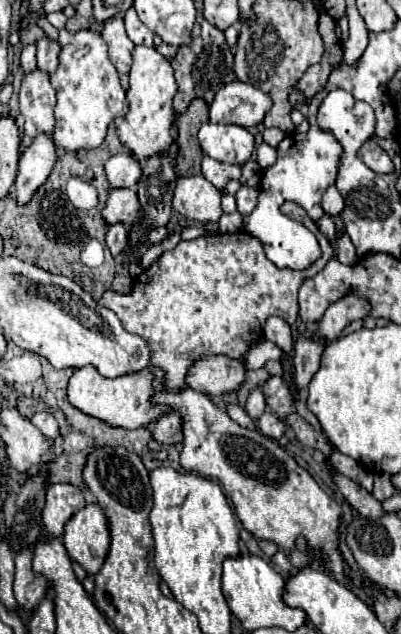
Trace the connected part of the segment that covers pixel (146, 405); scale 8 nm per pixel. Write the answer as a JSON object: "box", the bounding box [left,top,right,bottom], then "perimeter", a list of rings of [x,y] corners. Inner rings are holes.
{"box":[68,366,170,428],"perimeter":[[[84,366],[74,370],[68,384],[68,398],[78,410],[100,418],[110,426],[122,428],[148,426],[162,414],[170,412],[168,406],[152,406],[152,394],[152,370],[142,370],[140,374],[122,374],[120,378],[104,378],[94,366]]]}

